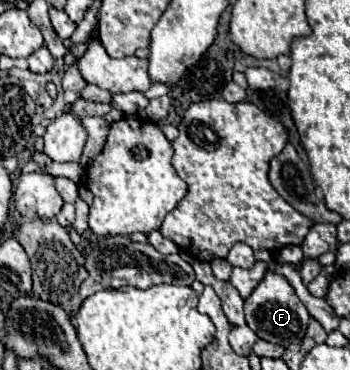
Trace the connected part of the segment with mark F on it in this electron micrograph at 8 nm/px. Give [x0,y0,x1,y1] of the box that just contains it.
[244,270,310,348]

